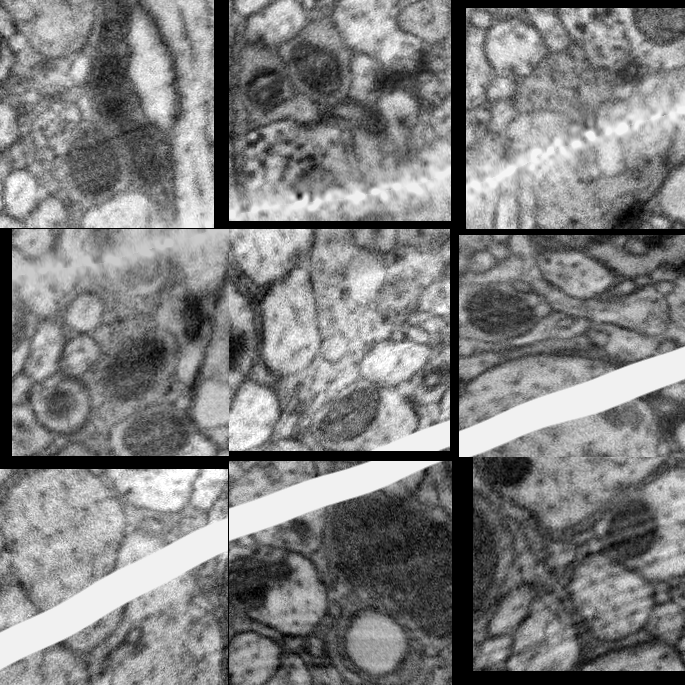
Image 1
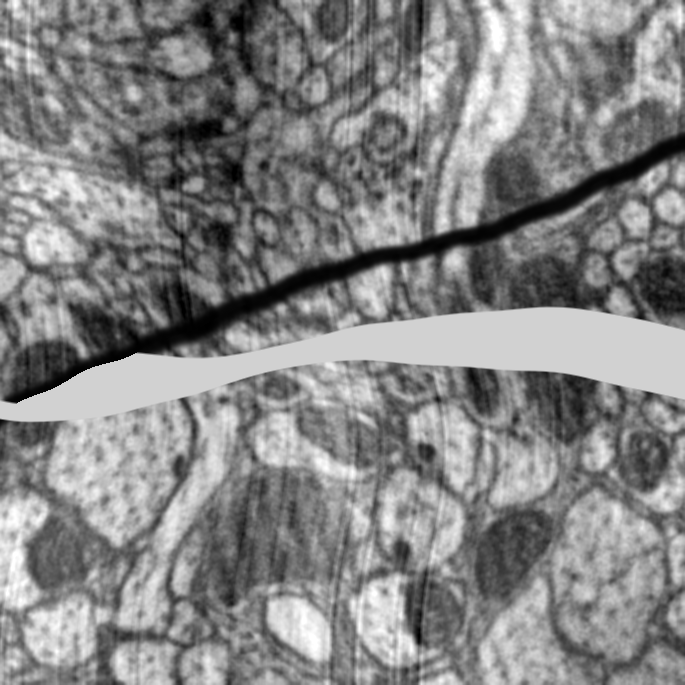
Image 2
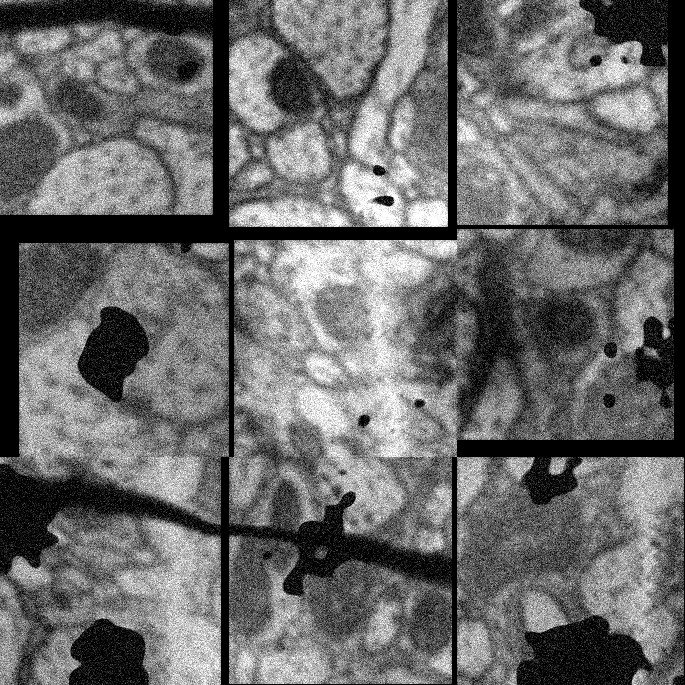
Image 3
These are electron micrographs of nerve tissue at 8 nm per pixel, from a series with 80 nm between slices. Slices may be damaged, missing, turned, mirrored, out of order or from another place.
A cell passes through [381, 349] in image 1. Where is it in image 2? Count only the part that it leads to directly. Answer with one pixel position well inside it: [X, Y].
[246, 339]

